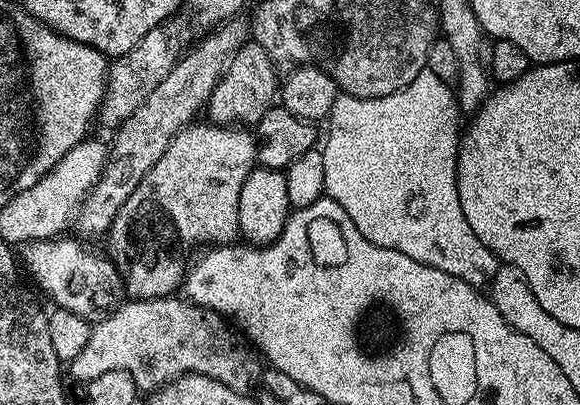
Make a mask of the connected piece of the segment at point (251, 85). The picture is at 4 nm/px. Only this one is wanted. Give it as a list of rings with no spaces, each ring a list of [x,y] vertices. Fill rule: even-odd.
[[[252,40],[235,52],[225,75],[211,92],[207,103],[207,118],[218,126],[256,127],[258,120],[274,105],[279,94],[279,74],[271,55],[261,45]],[[209,114],[209,115],[208,115]]]

